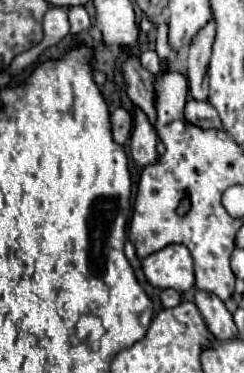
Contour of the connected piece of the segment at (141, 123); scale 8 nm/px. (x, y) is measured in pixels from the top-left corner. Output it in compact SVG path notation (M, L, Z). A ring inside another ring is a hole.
M134 106L134 132L130 138L130 154L138 166L148 166L158 158L158 136L142 108Z

